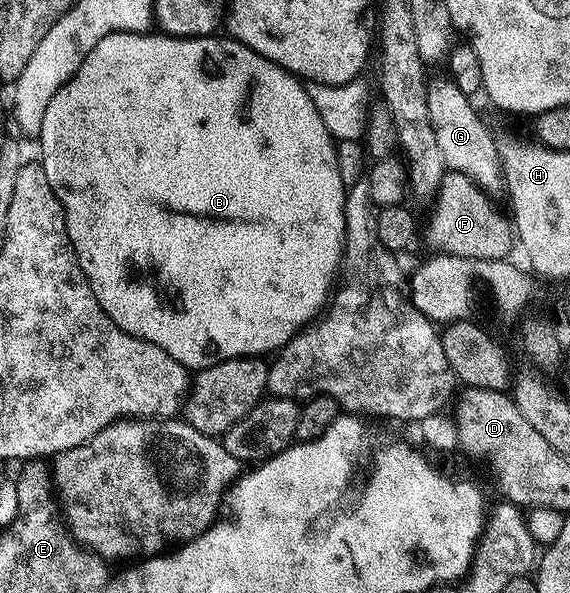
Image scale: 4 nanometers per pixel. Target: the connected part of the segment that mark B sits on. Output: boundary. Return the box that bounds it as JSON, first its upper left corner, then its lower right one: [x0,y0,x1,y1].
[38,32,346,372]

